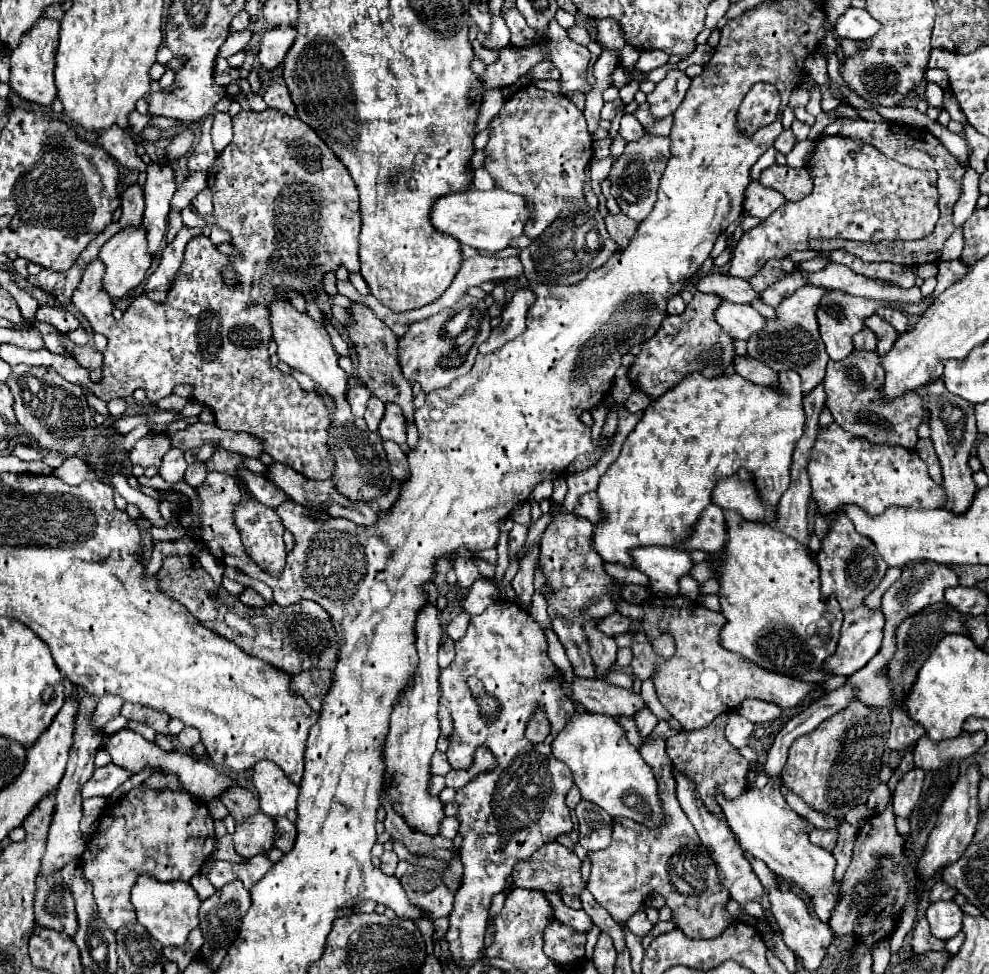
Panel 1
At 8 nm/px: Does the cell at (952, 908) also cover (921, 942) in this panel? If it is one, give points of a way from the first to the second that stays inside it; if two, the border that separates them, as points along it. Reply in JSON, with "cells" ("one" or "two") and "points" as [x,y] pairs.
{"cells":"two","points":[[925,916],[927,918],[927,921],[929,922],[930,932],[936,938],[943,940],[945,943]]}

